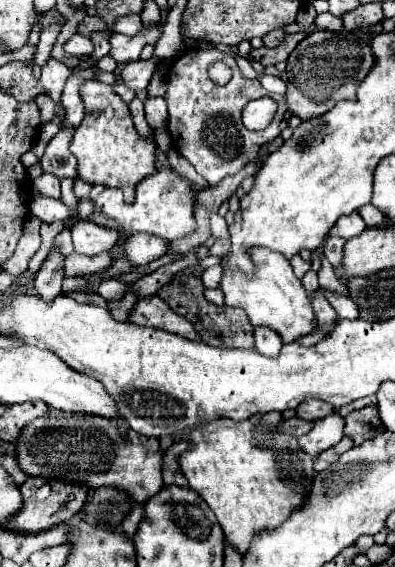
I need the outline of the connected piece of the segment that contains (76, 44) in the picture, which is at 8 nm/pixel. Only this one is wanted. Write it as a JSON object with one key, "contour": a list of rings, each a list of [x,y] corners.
{"contour":[[[76,34],[66,42],[64,50],[74,56],[91,55],[94,51],[94,45],[90,38]]]}

